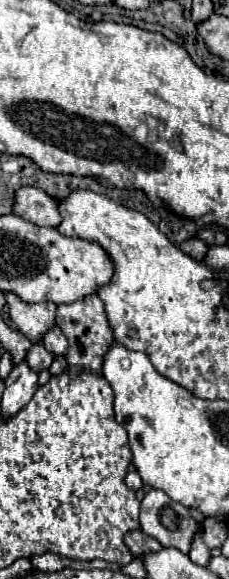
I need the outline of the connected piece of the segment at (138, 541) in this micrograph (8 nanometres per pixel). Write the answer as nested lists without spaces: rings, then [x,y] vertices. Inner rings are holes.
[[[134,529],[134,531],[128,531],[124,535],[124,545],[132,551],[134,557],[142,557],[142,553],[150,553],[150,551],[158,551],[162,549],[160,543],[152,537],[148,537],[146,533],[142,533],[140,529]]]

